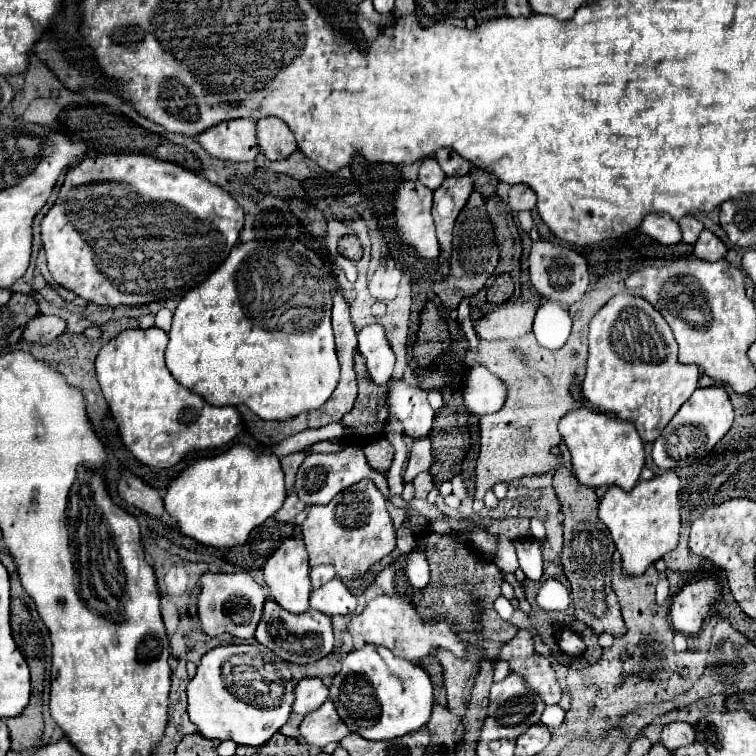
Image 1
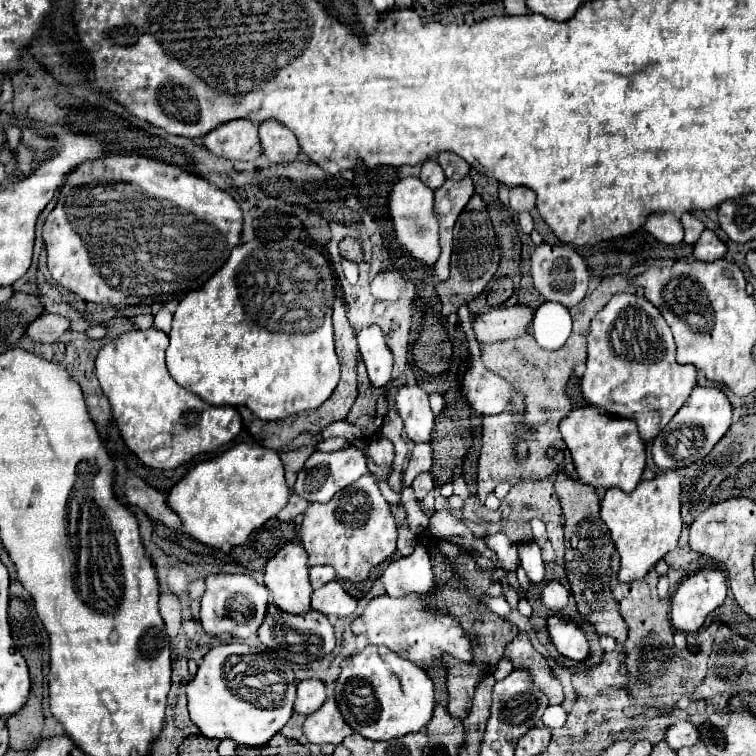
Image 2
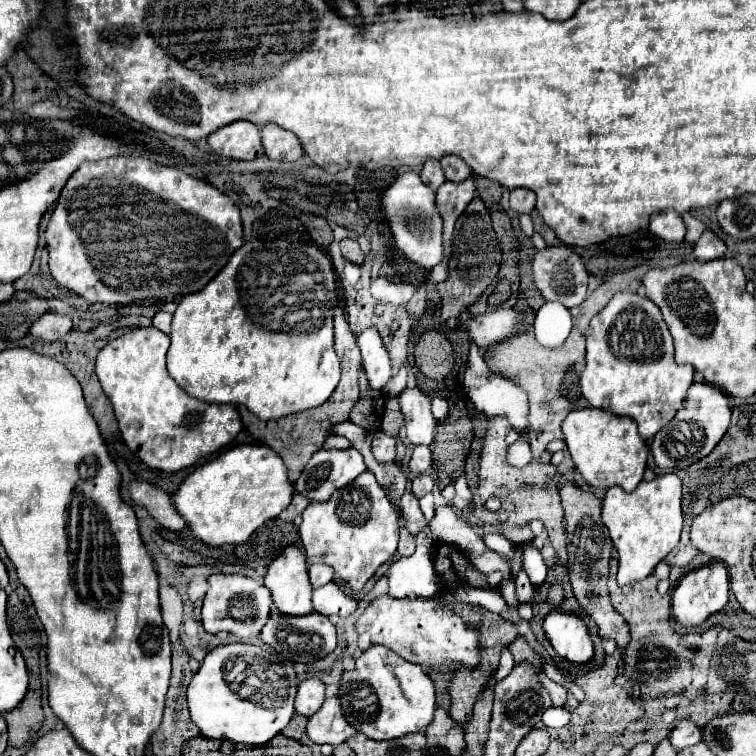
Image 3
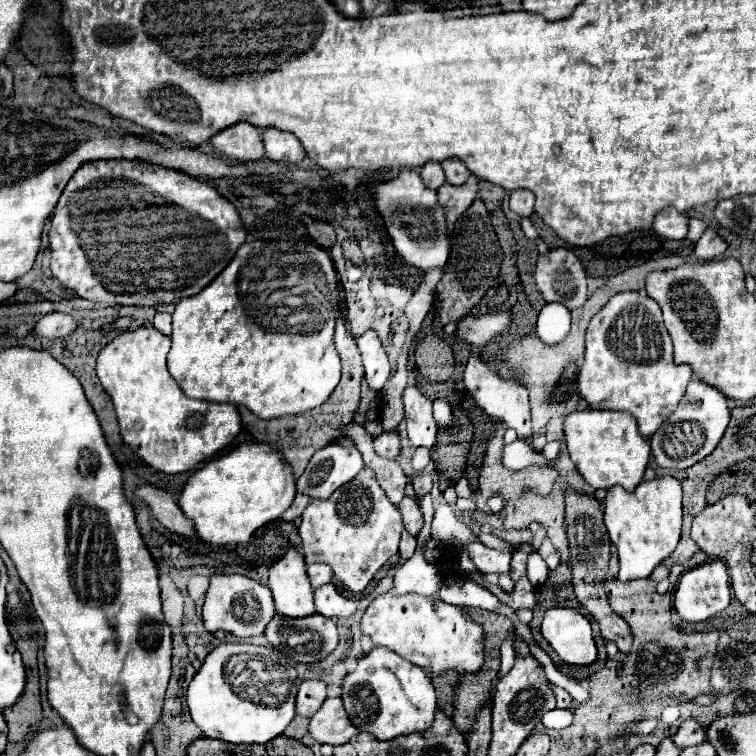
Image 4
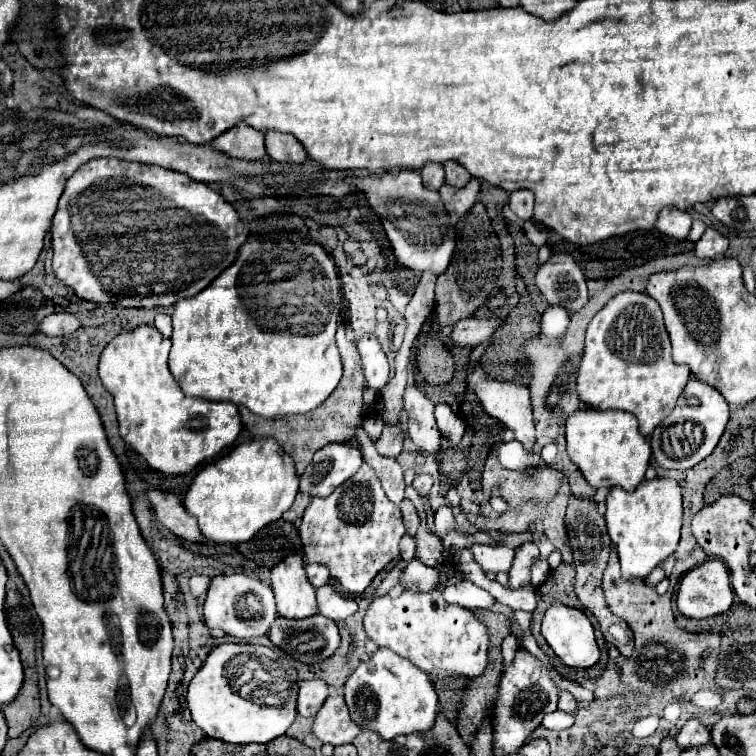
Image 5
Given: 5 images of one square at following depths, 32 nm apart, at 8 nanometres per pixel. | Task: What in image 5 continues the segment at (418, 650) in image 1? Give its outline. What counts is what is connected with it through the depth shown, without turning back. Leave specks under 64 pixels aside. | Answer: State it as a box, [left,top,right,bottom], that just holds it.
[364,590,488,678]

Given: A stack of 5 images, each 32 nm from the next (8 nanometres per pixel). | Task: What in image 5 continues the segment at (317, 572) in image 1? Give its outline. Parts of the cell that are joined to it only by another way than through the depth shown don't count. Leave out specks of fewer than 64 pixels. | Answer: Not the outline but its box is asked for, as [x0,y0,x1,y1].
[306,564,330,588]

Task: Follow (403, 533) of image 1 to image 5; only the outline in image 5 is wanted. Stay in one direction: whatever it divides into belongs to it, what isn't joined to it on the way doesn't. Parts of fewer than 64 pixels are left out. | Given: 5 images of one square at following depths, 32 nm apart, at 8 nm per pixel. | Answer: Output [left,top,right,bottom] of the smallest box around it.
[400,534,416,562]

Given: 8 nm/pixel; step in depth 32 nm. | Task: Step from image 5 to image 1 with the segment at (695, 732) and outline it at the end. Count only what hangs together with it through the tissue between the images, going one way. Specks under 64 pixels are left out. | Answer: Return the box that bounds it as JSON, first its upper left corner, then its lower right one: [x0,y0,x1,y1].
[660,722,694,752]

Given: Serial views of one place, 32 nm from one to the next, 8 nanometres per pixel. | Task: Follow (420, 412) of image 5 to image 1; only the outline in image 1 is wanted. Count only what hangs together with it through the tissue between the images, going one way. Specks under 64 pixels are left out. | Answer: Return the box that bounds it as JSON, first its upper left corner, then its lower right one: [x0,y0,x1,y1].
[386,378,434,438]

